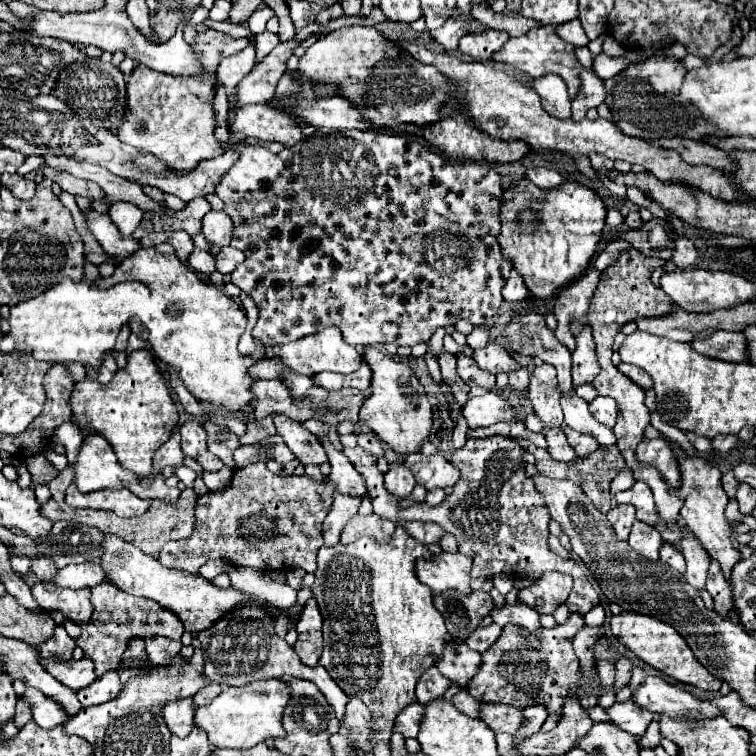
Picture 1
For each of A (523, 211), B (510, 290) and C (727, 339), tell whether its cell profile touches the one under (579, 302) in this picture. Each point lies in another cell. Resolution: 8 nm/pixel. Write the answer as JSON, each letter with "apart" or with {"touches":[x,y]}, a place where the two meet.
{"A":{"touches":[572,282]},"B":"apart","C":"apart"}

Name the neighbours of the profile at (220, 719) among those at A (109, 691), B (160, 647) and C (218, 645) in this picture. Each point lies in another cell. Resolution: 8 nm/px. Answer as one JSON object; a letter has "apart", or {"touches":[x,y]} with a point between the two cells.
{"A":"apart","B":"apart","C":{"touches":[254,680]}}

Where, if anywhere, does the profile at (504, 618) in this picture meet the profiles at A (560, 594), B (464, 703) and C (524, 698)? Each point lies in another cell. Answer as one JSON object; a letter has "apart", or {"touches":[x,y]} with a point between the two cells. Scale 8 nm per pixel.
{"A":{"touches":[530,607]},"B":"apart","C":{"touches":[523,628]}}

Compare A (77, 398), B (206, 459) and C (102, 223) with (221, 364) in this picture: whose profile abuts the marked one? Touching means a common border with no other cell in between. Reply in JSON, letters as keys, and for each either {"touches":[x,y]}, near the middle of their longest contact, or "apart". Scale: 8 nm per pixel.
{"A":{"touches":[154,356]},"B":"apart","C":{"touches":[128,255]}}

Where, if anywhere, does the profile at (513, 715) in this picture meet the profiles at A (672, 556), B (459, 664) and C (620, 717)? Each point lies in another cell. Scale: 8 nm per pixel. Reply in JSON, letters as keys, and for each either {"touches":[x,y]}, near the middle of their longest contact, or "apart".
{"A":"apart","B":"apart","C":"apart"}

